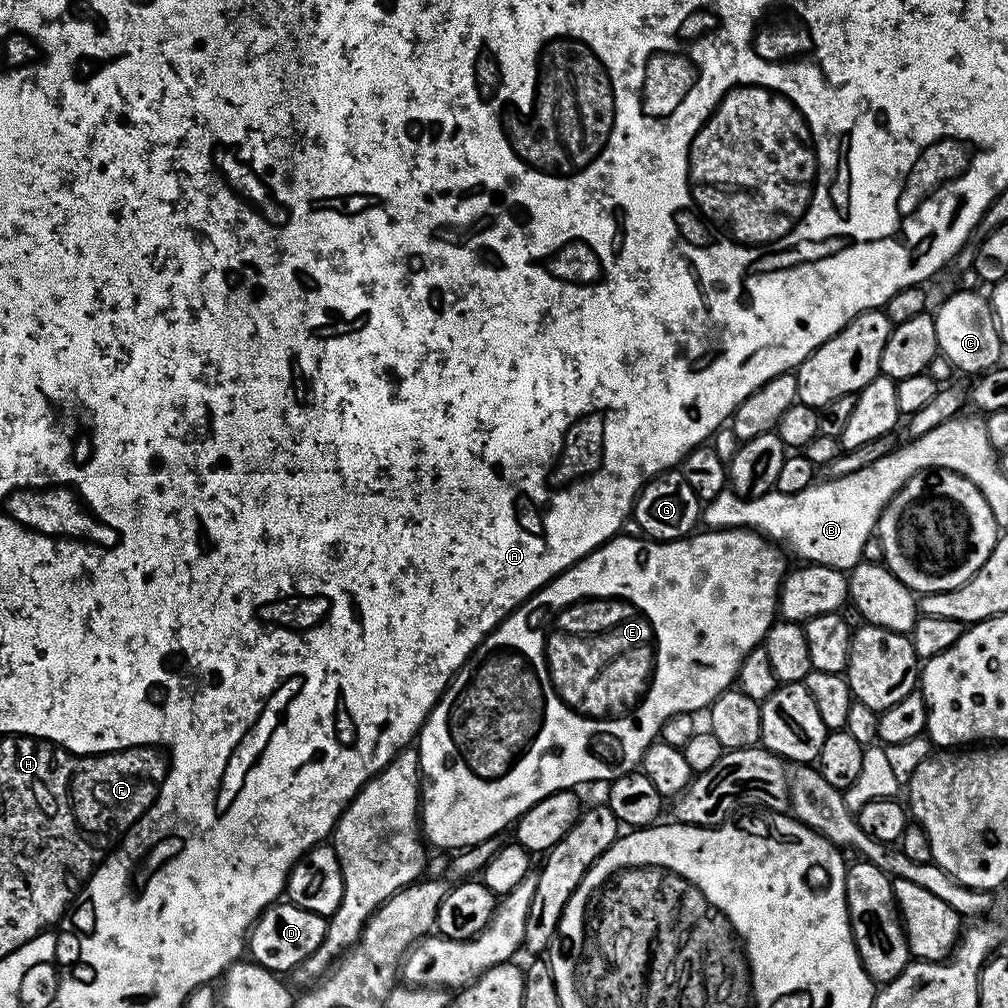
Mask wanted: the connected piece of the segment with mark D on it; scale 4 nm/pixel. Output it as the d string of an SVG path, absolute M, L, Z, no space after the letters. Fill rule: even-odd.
M277 902L270 908L265 908L260 913L260 919L255 921L250 935L254 942L246 942L247 951L256 964L268 969L271 973L283 974L291 970L299 969L300 964L326 938L328 933L328 920L318 914L310 914L310 910L302 910L291 902ZM258 940L264 940L266 944L258 944Z

